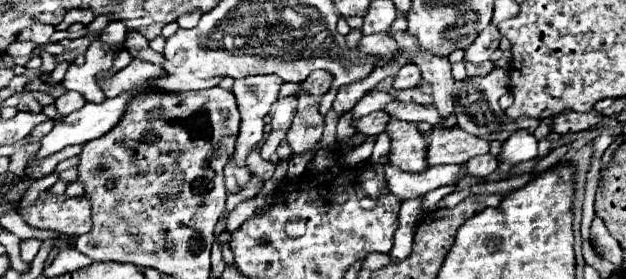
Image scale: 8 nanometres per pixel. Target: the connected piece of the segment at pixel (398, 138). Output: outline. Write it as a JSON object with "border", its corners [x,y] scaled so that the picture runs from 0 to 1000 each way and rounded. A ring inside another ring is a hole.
{"border":[[[625,419],[615,477],[625,491],[621,591],[637,599],[650,620],[666,620],[685,599],[679,584],[679,541],[685,505],[669,477],[666,441]]]}

